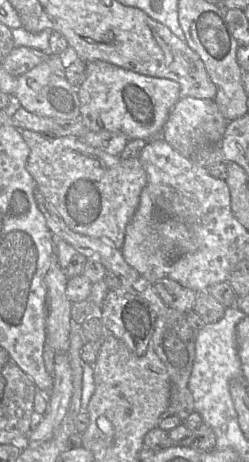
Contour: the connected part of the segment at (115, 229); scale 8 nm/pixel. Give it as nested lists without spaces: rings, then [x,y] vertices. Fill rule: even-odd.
[[[30,130],[21,132],[30,149],[26,167],[35,181],[36,189],[45,196],[65,224],[77,233],[100,238],[121,250],[126,226],[138,207],[142,190],[147,185],[147,175],[139,158],[124,159],[120,155],[109,155],[78,137],[50,137]]]

